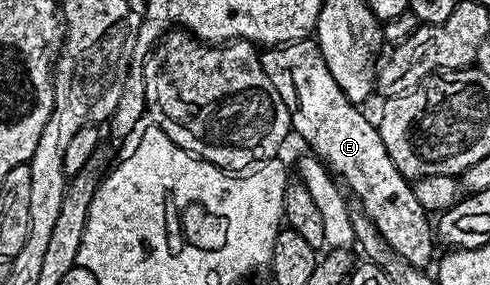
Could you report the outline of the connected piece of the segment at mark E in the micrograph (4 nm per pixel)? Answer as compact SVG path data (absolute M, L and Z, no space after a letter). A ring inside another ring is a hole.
M305 40L290 42L287 46L273 46L260 54L260 63L266 76L270 76L270 84L274 84L274 88L278 88L278 96L282 96L282 100L290 112L295 137L297 134L312 149L309 151L343 183L347 193L353 199L362 202L366 216L374 222L382 239L390 244L390 248L398 256L404 257L416 267L427 267L429 265L427 262L431 260L436 246L438 247L433 219L428 219L431 218L429 211L424 210L422 204L418 204L418 199L414 197L412 182L404 178L402 172L398 172L394 160L390 160L390 152L386 152L386 144L382 144L382 136L377 123L373 119L371 122L360 111L363 109L357 103L346 100L342 88L338 88L338 80L334 80L334 76L330 76L328 62L322 56L319 44L314 40Z

